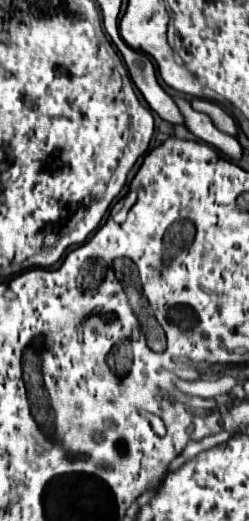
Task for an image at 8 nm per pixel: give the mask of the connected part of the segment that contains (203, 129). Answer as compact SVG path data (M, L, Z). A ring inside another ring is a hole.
M174 97L174 103L178 105L178 109L182 111L182 115L186 117L186 127L202 141L210 143L210 145L220 145L224 141L224 133L216 129L216 125L210 121L210 117L206 117L206 113L198 113L194 109L190 109L190 103L182 97Z

